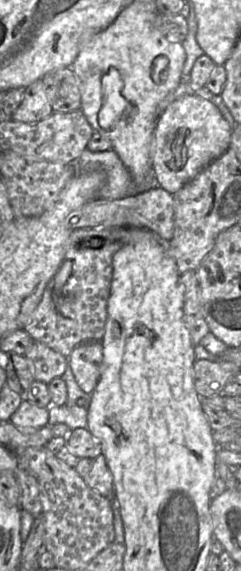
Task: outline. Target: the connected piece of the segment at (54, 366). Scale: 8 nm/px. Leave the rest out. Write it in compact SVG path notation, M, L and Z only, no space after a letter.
M34 341L25 353L31 363L34 379L48 384L54 378L62 378L68 359L47 345Z

